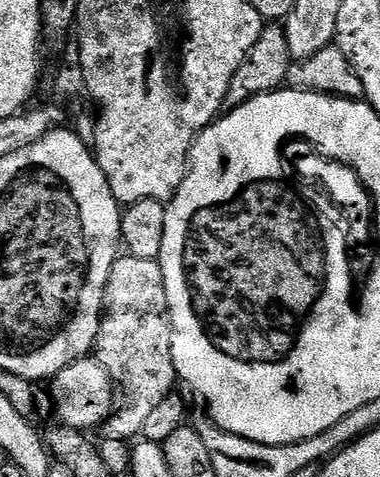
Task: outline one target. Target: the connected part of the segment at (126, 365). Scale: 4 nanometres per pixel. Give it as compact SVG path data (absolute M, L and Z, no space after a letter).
M131 256L117 257L112 265L110 280L104 293L104 313L100 324L98 349L94 357L112 377L118 387L118 394L124 397L124 407L117 409L105 420L102 427L104 438L128 442L142 435L142 424L150 417L150 412L157 404L162 404L166 396L177 389L178 379L172 355L172 321L168 315L166 284L162 268L157 260L138 260Z

